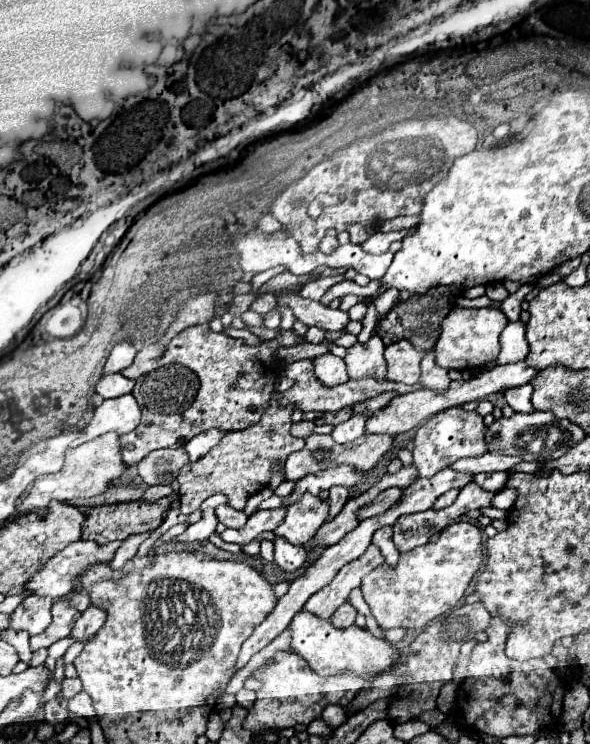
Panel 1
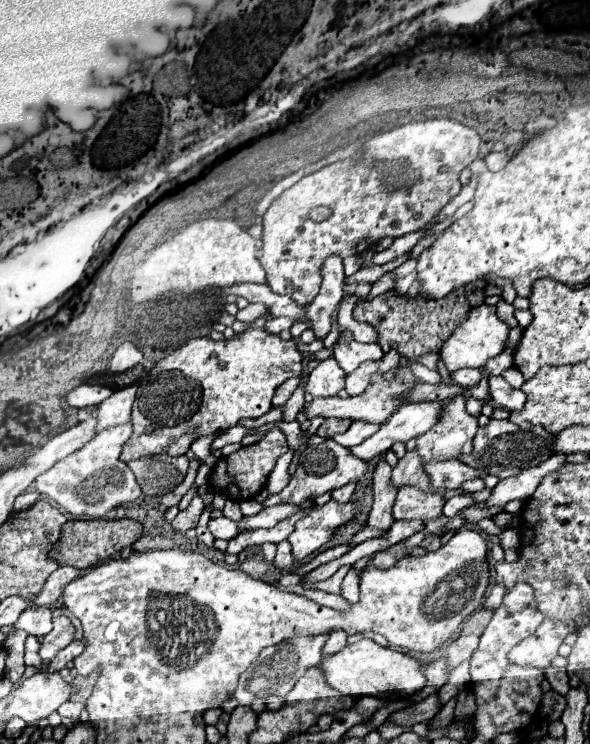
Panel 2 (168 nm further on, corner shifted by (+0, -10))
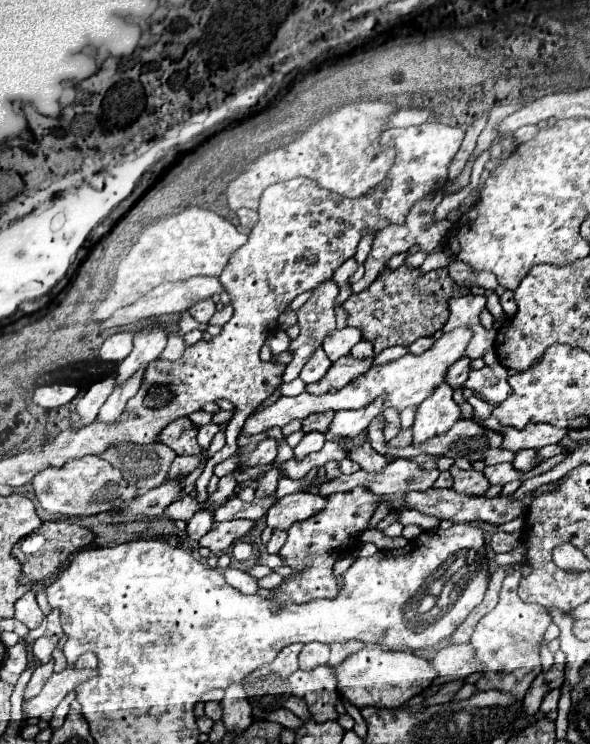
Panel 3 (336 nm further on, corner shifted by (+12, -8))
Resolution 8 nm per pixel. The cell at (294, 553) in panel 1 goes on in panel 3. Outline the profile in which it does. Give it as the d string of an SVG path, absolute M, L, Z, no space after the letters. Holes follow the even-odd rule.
M274 530L274 534L272 534L270 542L266 544L268 554L276 554L276 552L284 546L284 542L286 542L286 532L284 532L284 530Z

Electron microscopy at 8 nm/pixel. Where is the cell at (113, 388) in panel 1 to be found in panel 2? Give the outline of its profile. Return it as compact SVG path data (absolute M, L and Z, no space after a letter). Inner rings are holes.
M82 384L82 386L72 388L66 394L66 402L72 408L92 408L92 406L98 406L100 402L104 402L110 394L112 394L112 390L106 388L106 386Z

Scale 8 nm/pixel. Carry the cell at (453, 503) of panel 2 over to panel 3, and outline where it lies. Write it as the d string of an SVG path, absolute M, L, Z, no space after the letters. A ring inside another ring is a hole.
M456 466L450 468L452 476L454 476L454 490L462 492L462 494L474 494L474 496L482 496L490 484L484 478L482 472L478 470L460 470Z

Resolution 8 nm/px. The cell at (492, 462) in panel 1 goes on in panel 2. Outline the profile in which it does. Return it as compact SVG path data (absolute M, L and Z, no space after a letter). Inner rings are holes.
M442 460L436 464L424 464L424 474L430 478L430 486L434 490L450 490L450 488L460 488L462 482L480 478L486 472L470 468L462 464L460 460Z

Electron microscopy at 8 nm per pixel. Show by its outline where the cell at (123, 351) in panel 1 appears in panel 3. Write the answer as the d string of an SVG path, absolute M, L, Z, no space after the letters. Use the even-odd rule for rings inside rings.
M120 332L110 336L102 348L100 348L100 358L104 362L122 362L132 350L132 334L130 332Z

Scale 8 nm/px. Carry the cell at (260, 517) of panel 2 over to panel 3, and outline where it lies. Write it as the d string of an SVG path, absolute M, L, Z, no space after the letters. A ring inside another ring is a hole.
M246 518L216 522L216 526L212 526L212 530L204 538L200 538L200 546L210 548L214 554L224 552L226 548L230 548L230 544L244 538L254 528L254 524L256 524L254 520Z

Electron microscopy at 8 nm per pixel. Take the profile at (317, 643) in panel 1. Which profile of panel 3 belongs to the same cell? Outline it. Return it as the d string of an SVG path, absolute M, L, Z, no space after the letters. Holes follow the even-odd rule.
M362 648L344 658L340 664L332 666L332 670L340 693L350 704L358 708L364 706L398 708L406 700L428 688L430 682L436 678L436 672L428 664L428 660L418 658L410 652L382 650L382 648Z

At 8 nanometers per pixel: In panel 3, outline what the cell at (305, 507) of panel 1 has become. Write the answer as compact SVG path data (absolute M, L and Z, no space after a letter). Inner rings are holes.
M354 488L352 492L342 494L330 494L326 496L326 506L312 518L304 522L296 522L288 528L288 540L280 548L280 556L284 558L286 566L292 566L299 572L294 576L285 577L280 588L276 590L274 600L276 604L282 604L286 600L292 600L296 604L304 604L316 598L334 598L338 594L336 576L333 570L334 562L339 558L338 552L344 550L350 552L356 546L350 540L350 534L362 532L372 516L372 512L378 506L378 498L370 492L360 488Z

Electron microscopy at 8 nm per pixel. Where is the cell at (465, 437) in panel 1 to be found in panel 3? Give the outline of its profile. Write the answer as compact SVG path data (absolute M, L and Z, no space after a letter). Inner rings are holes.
M440 384L416 410L412 424L412 444L420 446L428 438L448 432L460 420L460 406L452 400L452 388Z

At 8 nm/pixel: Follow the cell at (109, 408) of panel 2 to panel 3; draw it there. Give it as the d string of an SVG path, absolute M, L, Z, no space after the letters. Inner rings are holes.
M152 328L152 330L144 330L144 332L136 334L134 336L134 350L118 366L116 388L122 386L128 378L132 378L132 374L140 366L154 362L162 354L164 346L166 346L166 332L162 328Z

